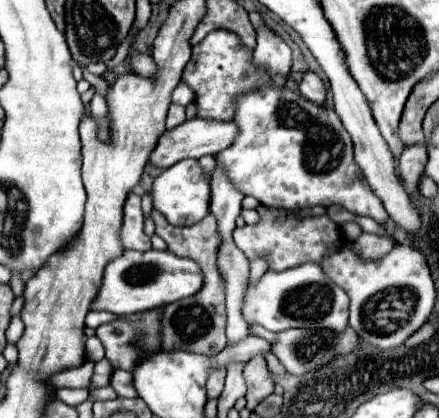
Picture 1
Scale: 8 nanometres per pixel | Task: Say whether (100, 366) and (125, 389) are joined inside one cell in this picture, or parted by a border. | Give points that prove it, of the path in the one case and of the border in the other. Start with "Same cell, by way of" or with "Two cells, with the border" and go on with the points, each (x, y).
Two cells, with the border (111, 384), (114, 369)

